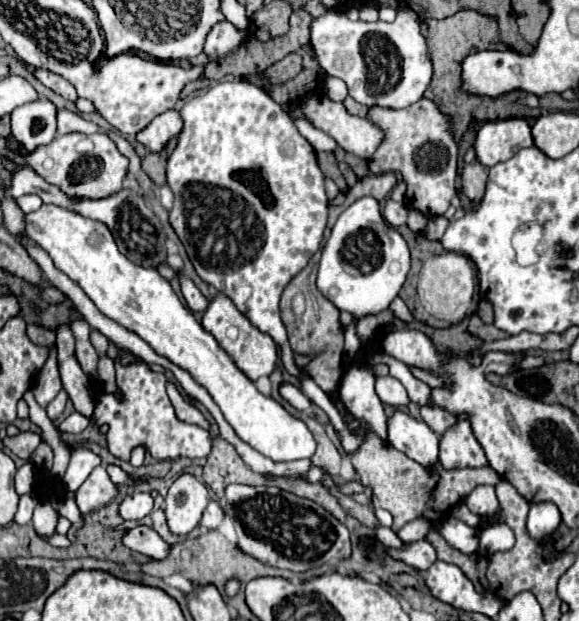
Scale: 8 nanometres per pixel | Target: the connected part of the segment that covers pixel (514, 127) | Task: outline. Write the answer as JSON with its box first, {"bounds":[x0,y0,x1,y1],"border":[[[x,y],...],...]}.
{"bounds":[476,119,534,167],"border":[[[504,119],[488,121],[478,129],[476,135],[476,157],[480,163],[492,167],[508,161],[522,147],[532,147],[534,139],[526,119]]]}

